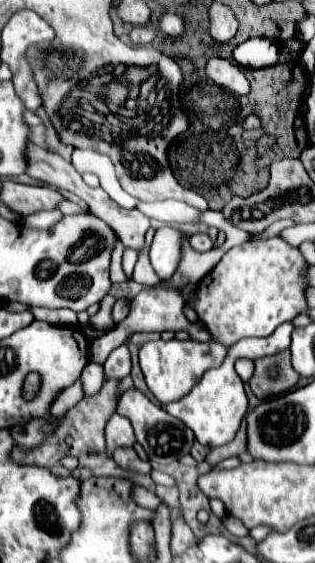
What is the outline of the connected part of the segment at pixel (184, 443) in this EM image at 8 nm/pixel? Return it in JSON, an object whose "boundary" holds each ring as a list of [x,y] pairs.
{"boundary":[[[128,389],[122,393],[120,401],[118,401],[118,407],[116,407],[116,413],[118,415],[124,415],[130,419],[132,427],[134,427],[134,435],[136,435],[136,441],[144,447],[146,455],[148,455],[148,461],[154,461],[154,463],[162,463],[162,465],[168,465],[172,461],[178,461],[180,457],[188,455],[190,453],[190,447],[194,443],[194,433],[176,417],[168,415],[162,407],[154,405],[144,393],[140,393],[138,389]]]}

